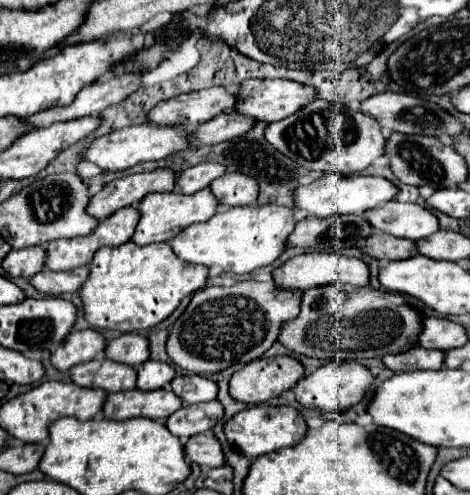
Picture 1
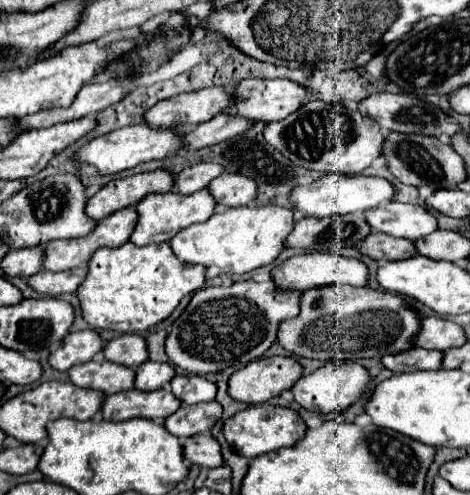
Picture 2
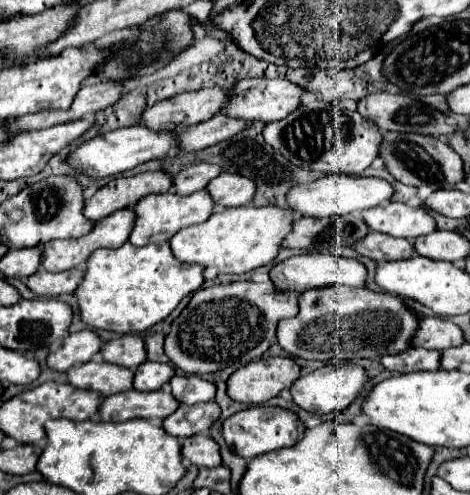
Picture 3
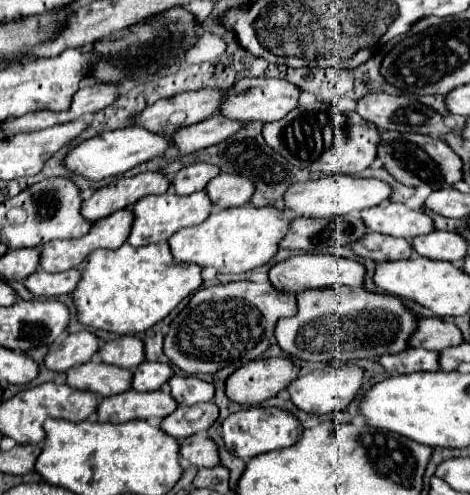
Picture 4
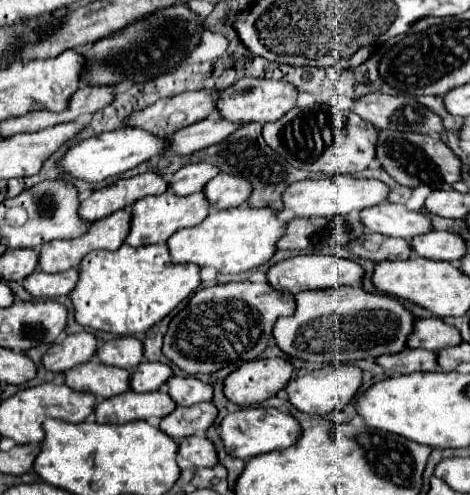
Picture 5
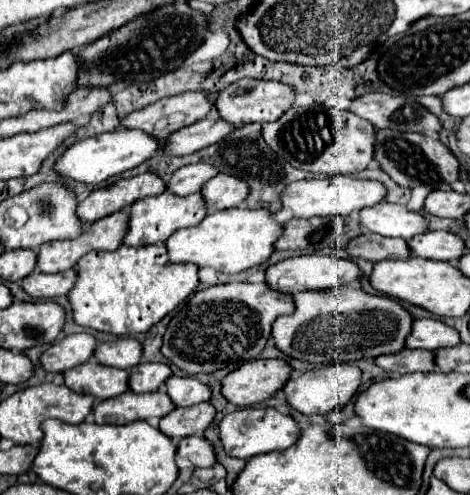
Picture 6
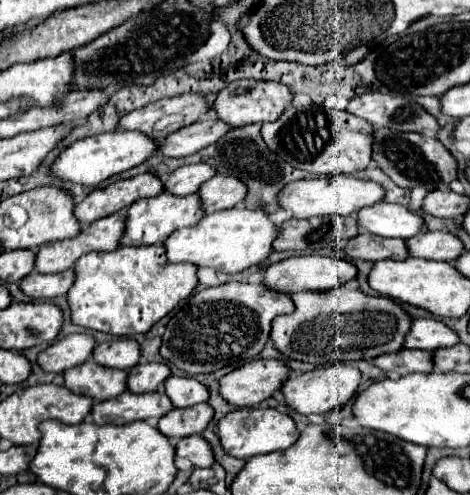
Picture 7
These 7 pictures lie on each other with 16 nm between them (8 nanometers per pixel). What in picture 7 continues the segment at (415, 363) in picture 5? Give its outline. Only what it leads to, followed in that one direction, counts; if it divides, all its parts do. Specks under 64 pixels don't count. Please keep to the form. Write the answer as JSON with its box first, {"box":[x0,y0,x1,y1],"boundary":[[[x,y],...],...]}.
{"box":[372,350,434,376],"boundary":[[[400,350],[400,352],[376,356],[372,360],[372,364],[378,366],[380,370],[388,372],[388,374],[396,372],[398,376],[406,376],[406,374],[412,374],[412,372],[428,374],[428,372],[434,370],[432,354],[424,352],[424,350]]]}

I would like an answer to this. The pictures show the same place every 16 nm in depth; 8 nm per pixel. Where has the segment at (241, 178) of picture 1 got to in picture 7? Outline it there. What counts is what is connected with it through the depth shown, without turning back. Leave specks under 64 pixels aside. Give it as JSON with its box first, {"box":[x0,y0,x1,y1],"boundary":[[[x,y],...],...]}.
{"box":[198,174,244,214],"boundary":[[[216,174],[208,182],[202,184],[198,190],[200,196],[200,208],[204,214],[212,214],[216,210],[226,210],[240,206],[244,200],[244,184],[232,176],[220,176]]]}

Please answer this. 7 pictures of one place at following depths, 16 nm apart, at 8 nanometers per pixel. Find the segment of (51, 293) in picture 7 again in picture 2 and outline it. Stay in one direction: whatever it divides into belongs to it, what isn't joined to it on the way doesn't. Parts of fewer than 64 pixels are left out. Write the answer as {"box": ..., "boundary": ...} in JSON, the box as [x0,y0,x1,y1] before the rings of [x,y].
{"box":[28,268,86,296],"boundary":[[[42,268],[38,274],[28,278],[28,286],[42,296],[60,296],[66,292],[76,292],[84,276],[86,268],[72,268],[66,272],[50,272]]]}

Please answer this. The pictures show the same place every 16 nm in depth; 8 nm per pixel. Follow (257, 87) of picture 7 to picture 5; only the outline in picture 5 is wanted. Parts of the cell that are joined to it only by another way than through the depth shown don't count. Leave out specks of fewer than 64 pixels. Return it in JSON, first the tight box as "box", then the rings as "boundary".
{"box":[216,78,296,124],"boundary":[[[242,78],[220,92],[216,110],[222,118],[234,122],[234,124],[248,124],[248,122],[276,122],[284,112],[294,108],[296,102],[296,88],[282,84],[282,80],[256,80],[256,78]]]}

